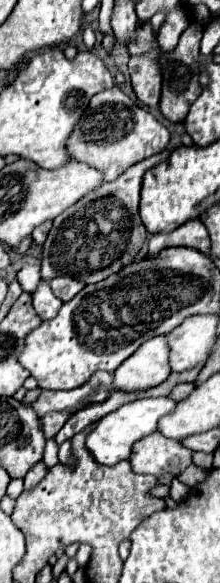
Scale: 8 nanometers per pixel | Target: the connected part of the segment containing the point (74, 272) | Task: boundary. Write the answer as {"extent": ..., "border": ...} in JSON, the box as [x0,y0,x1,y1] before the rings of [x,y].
{"extent":[41,152,169,282],"border":[[[169,152],[155,154],[151,158],[133,164],[133,168],[125,170],[117,180],[103,182],[101,188],[83,196],[77,204],[61,212],[53,220],[53,228],[43,244],[41,258],[41,278],[51,280],[57,276],[69,276],[75,280],[97,282],[107,278],[109,274],[119,272],[123,266],[131,264],[141,252],[147,230],[139,218],[139,190],[145,170],[153,168],[161,158],[169,158]]]}

